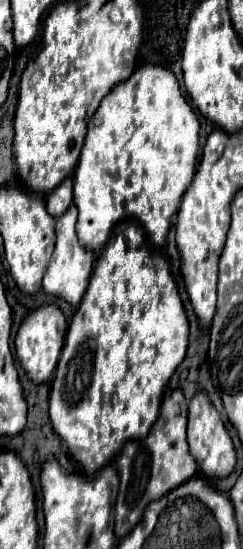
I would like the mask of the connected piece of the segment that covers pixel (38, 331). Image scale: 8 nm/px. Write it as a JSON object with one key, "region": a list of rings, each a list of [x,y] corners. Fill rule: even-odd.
{"region":[[[42,305],[38,309],[34,309],[32,313],[26,315],[26,319],[22,321],[18,333],[16,333],[16,357],[20,361],[20,365],[24,367],[26,375],[34,381],[34,383],[44,383],[52,377],[54,367],[58,363],[62,345],[64,345],[64,335],[66,335],[66,317],[60,311],[58,305]]]}

